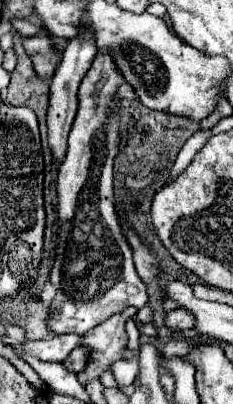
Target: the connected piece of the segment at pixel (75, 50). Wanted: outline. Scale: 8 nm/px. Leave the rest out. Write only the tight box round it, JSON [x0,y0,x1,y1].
[48,38,96,162]

